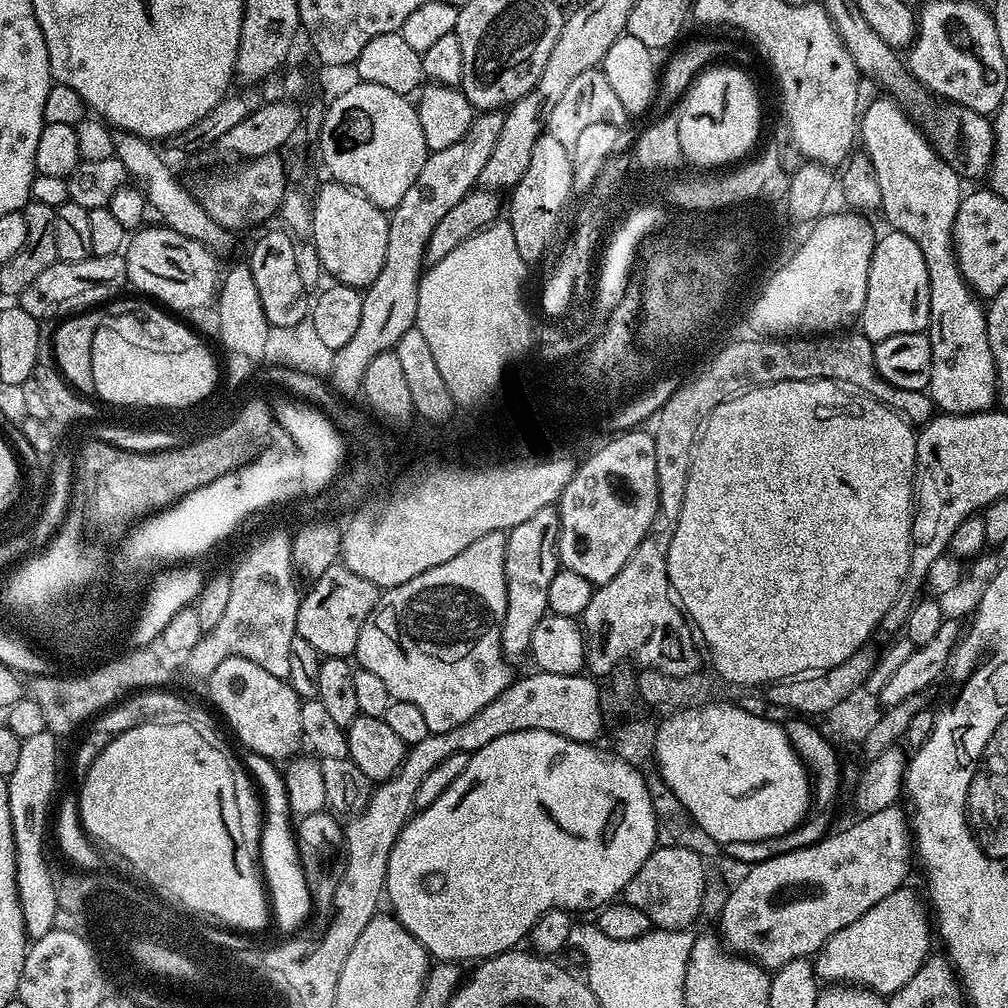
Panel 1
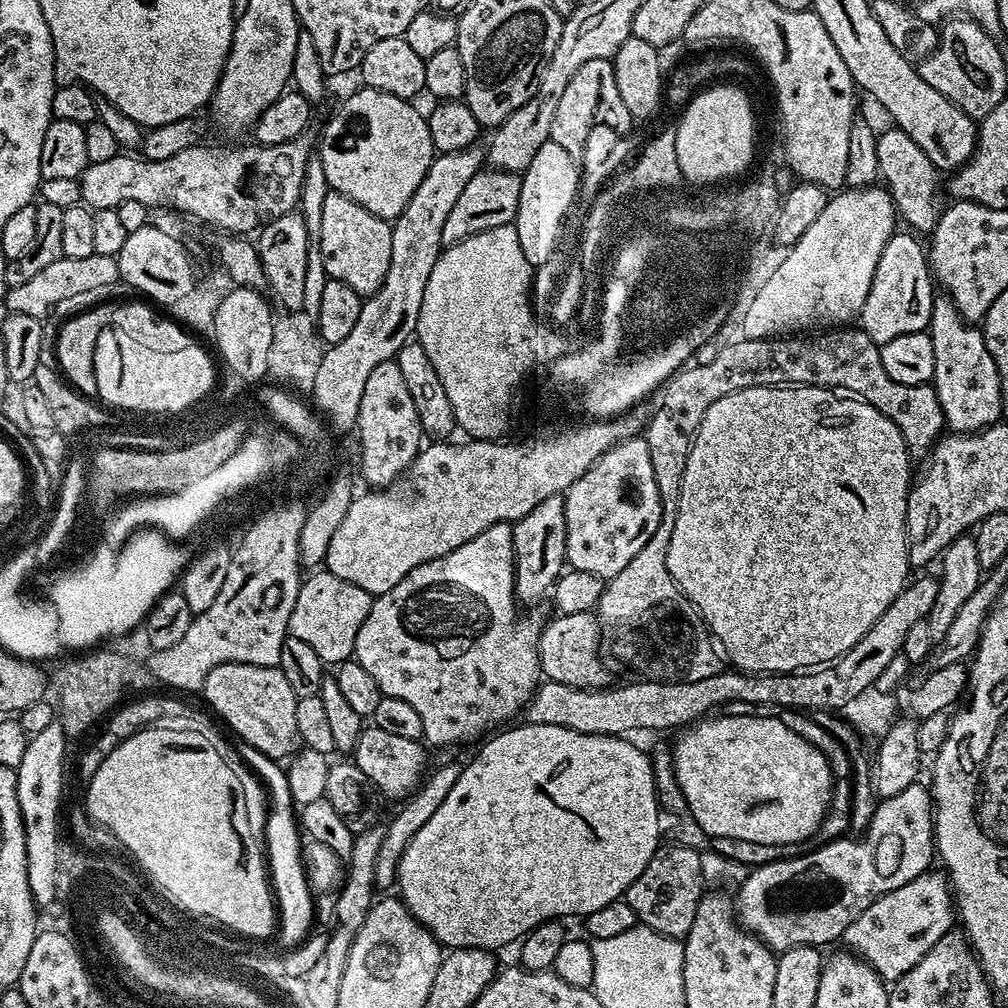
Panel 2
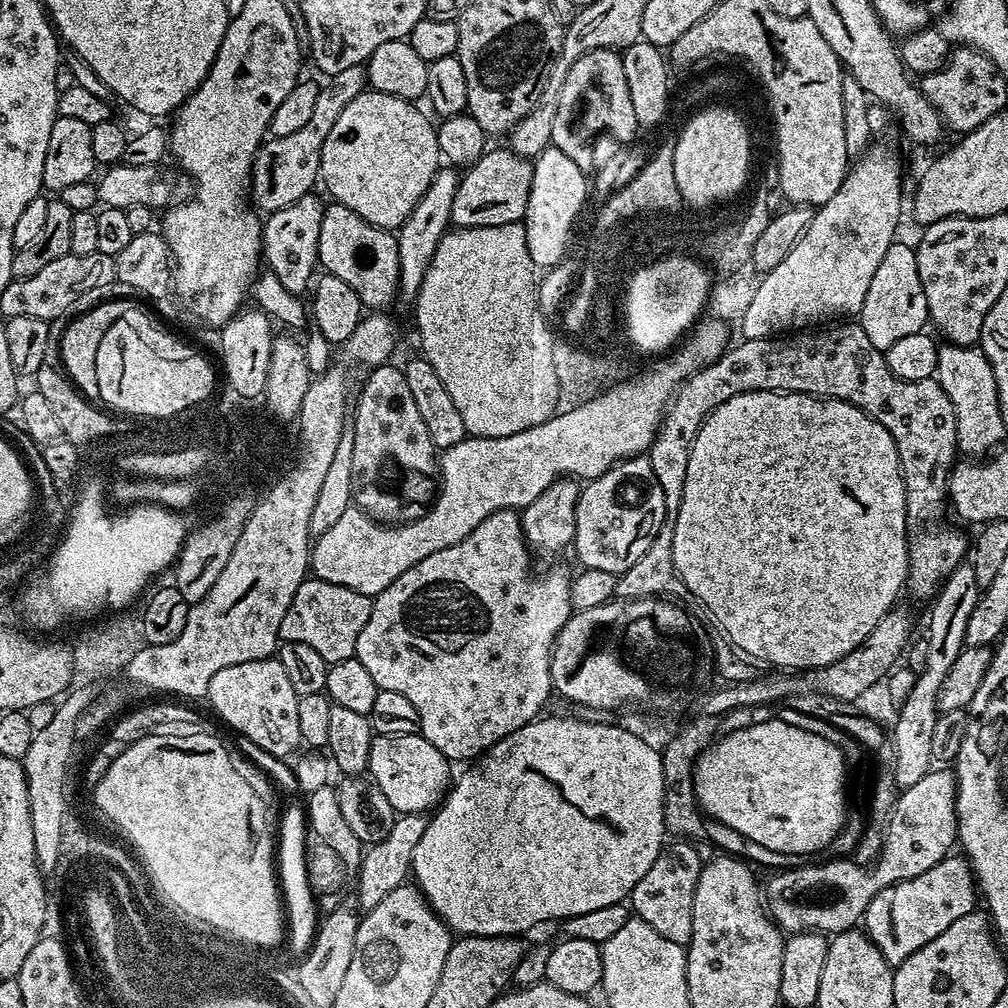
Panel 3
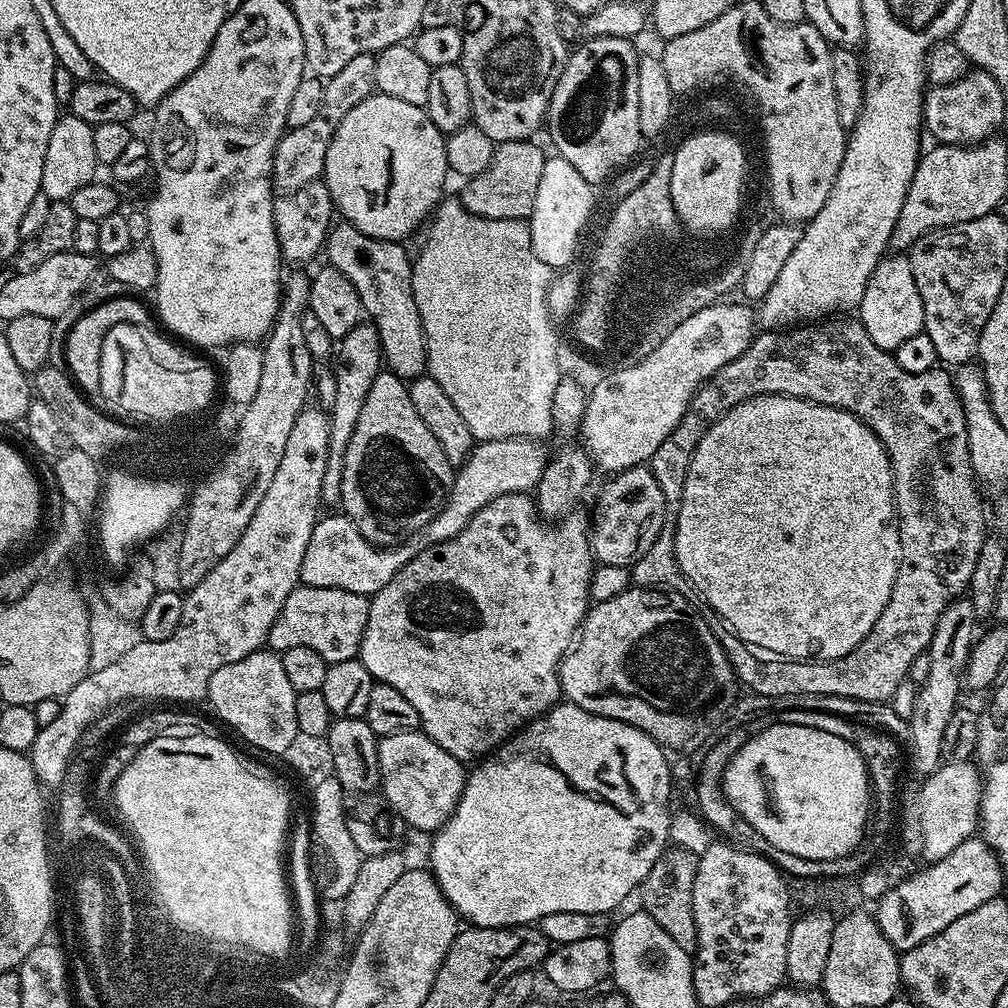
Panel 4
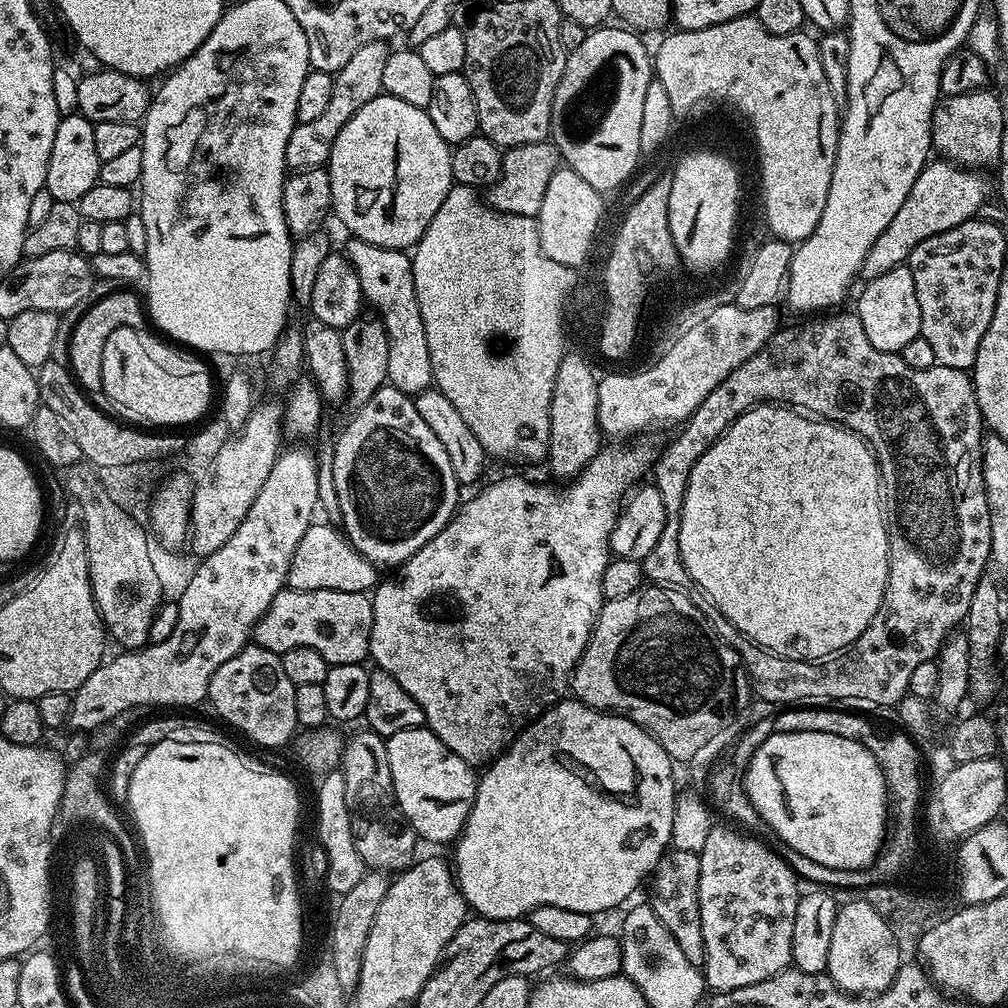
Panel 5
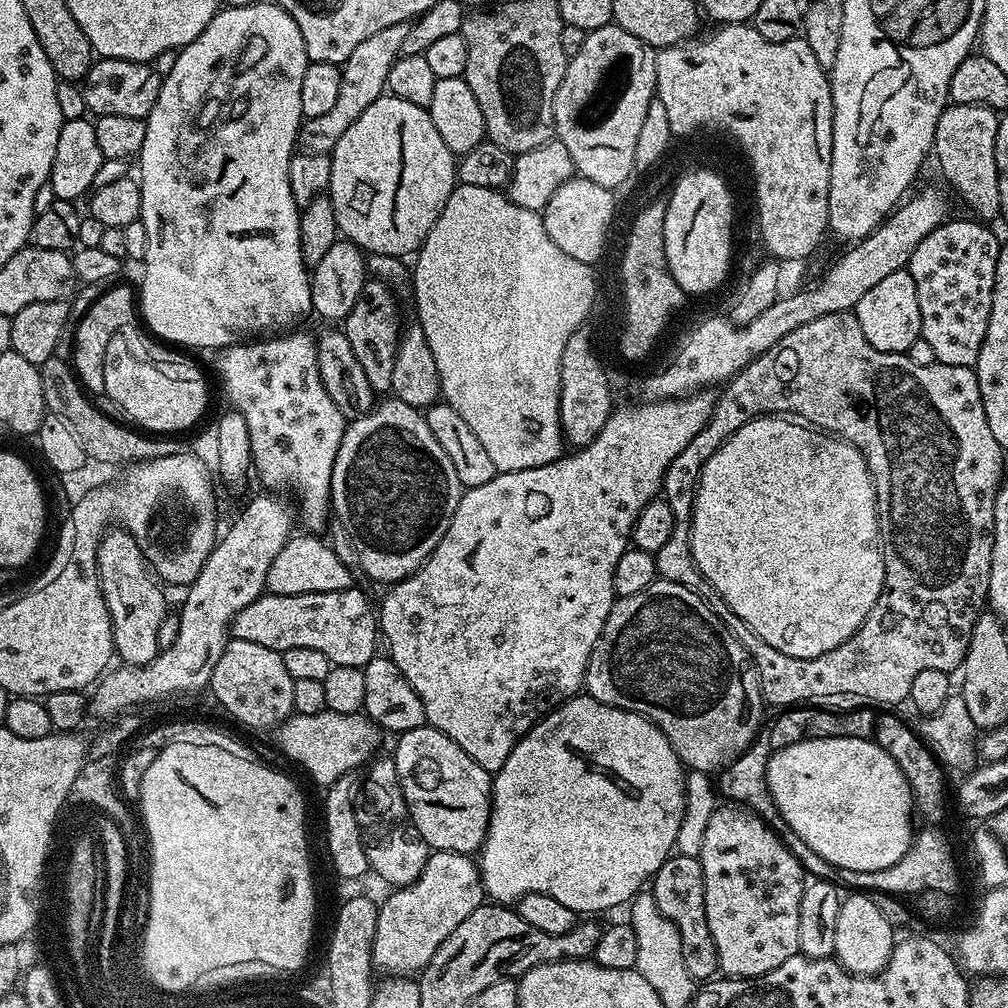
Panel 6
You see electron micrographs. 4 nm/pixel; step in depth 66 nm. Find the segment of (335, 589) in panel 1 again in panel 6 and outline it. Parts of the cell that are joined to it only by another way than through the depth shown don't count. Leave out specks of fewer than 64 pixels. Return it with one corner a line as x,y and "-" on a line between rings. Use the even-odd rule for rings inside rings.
359,586
289,596
261,594
232,619
230,632
237,640
258,642
281,654
294,646
307,646
326,654
332,665
363,668
378,652
378,612

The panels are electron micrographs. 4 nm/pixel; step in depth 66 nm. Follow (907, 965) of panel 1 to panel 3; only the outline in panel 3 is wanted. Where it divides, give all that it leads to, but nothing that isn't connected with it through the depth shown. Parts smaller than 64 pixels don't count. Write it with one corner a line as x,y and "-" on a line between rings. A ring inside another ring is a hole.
949,854
934,866
930,866
930,870
918,874
918,878
903,880
900,884
891,884
890,887
874,894
870,906
864,912
862,928
872,939
874,946
878,946
878,950
882,950
886,962
895,966
937,938
938,934
942,934
958,918
973,912
977,907
976,900
978,904
978,885
975,876
972,874
971,864
963,855

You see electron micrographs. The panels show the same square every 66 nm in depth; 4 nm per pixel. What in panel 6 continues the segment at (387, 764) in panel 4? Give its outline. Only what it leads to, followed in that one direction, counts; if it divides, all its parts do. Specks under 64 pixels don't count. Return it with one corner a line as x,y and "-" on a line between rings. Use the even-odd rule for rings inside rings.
434,727
415,728
409,732
399,733
396,744
396,773
406,798
408,820
415,835
428,843
429,849
441,852
462,852
472,854
484,843
488,832
488,820
492,816
492,776
458,742
446,738

